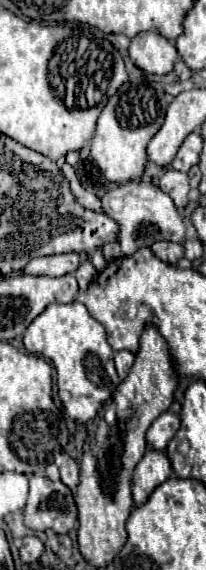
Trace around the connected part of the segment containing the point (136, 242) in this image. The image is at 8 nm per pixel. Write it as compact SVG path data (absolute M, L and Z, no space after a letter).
M128 182L108 190L102 198L102 212L120 222L122 254L134 254L138 248L152 246L156 240L184 242L184 220L178 216L172 198L150 182Z

